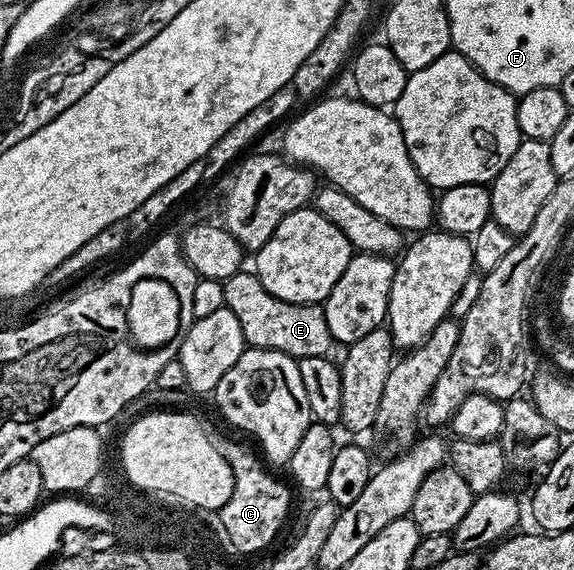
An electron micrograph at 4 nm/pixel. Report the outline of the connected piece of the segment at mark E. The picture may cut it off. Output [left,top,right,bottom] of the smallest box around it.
[222,270,332,358]

